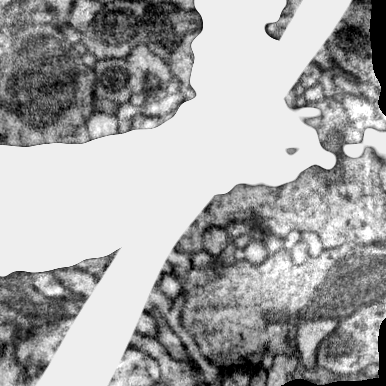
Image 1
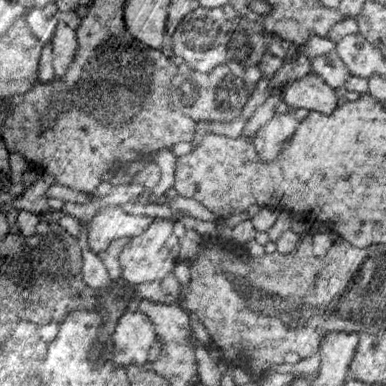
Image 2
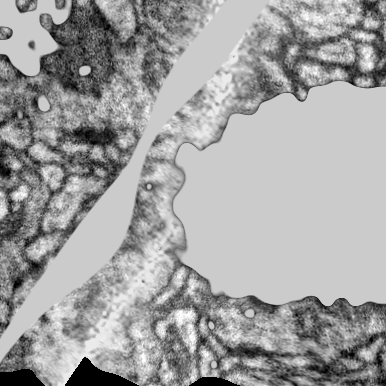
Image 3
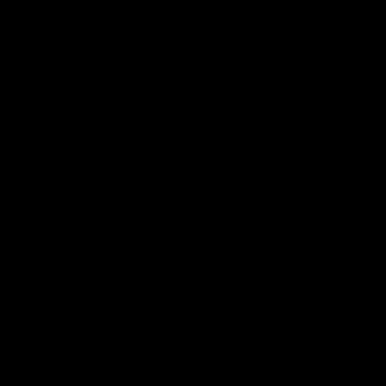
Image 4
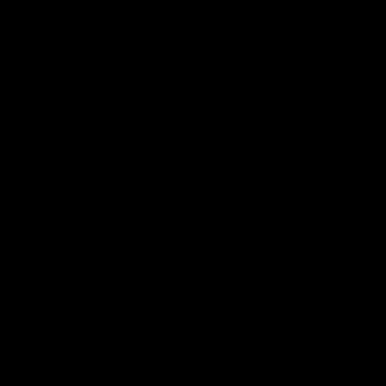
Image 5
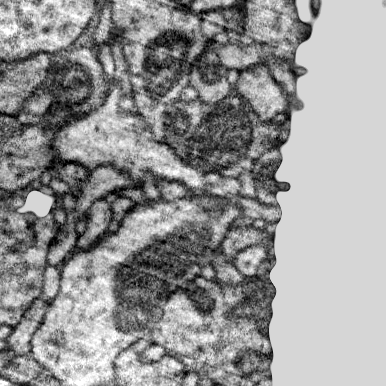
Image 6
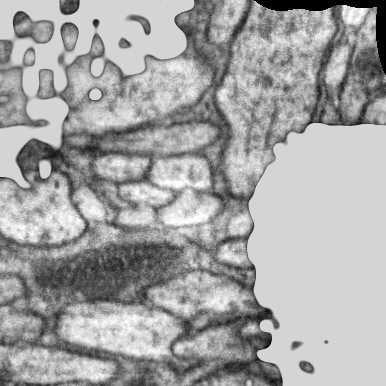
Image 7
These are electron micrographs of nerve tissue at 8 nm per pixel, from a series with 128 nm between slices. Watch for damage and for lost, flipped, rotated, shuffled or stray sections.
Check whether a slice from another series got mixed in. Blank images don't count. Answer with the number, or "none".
7

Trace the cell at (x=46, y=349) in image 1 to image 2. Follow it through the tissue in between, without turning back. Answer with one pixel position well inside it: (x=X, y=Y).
(x=134, y=334)

